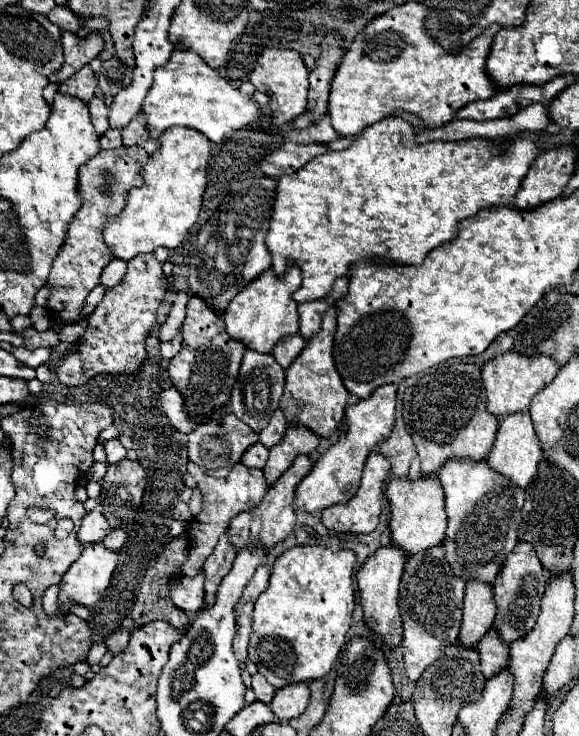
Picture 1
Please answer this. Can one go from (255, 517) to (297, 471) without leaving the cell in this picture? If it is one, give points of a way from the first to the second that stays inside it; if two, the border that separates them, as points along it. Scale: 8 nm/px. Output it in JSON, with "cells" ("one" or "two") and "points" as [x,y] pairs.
{"cells":"one","points":[[265,513],[286,491],[287,476]]}

